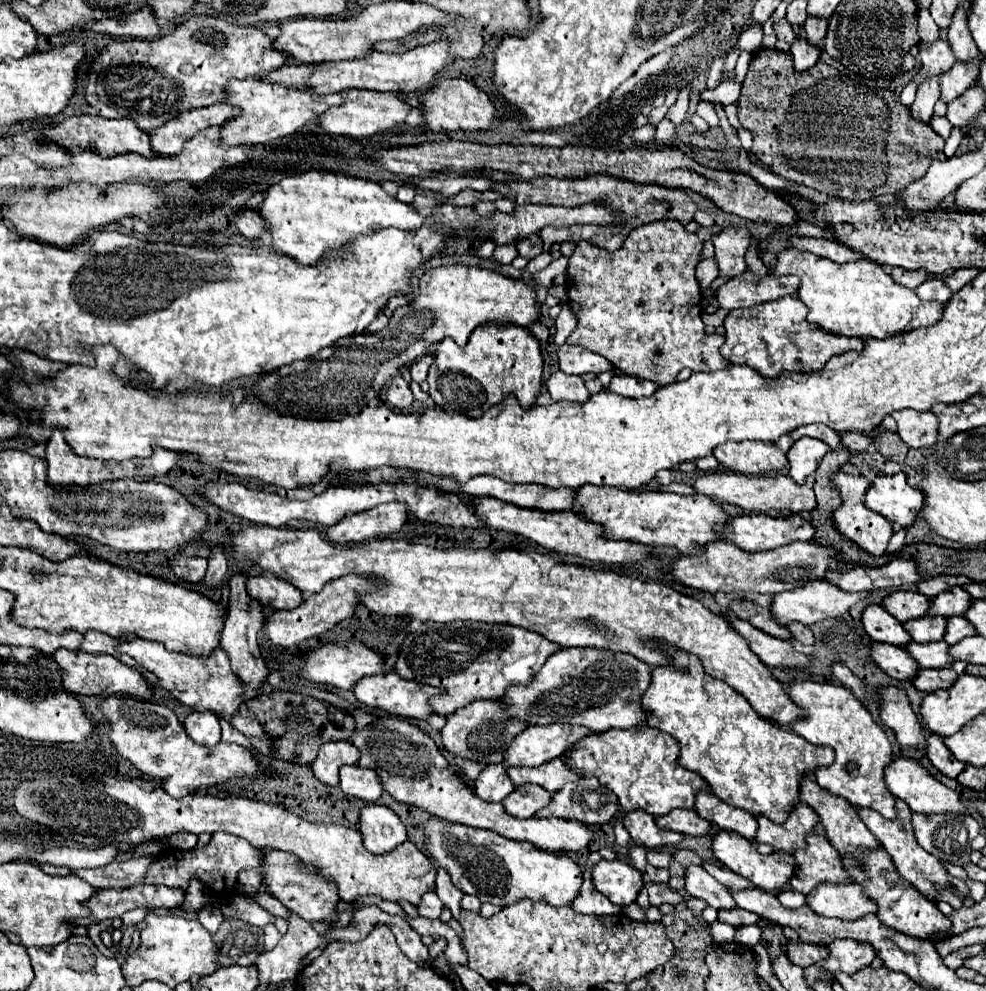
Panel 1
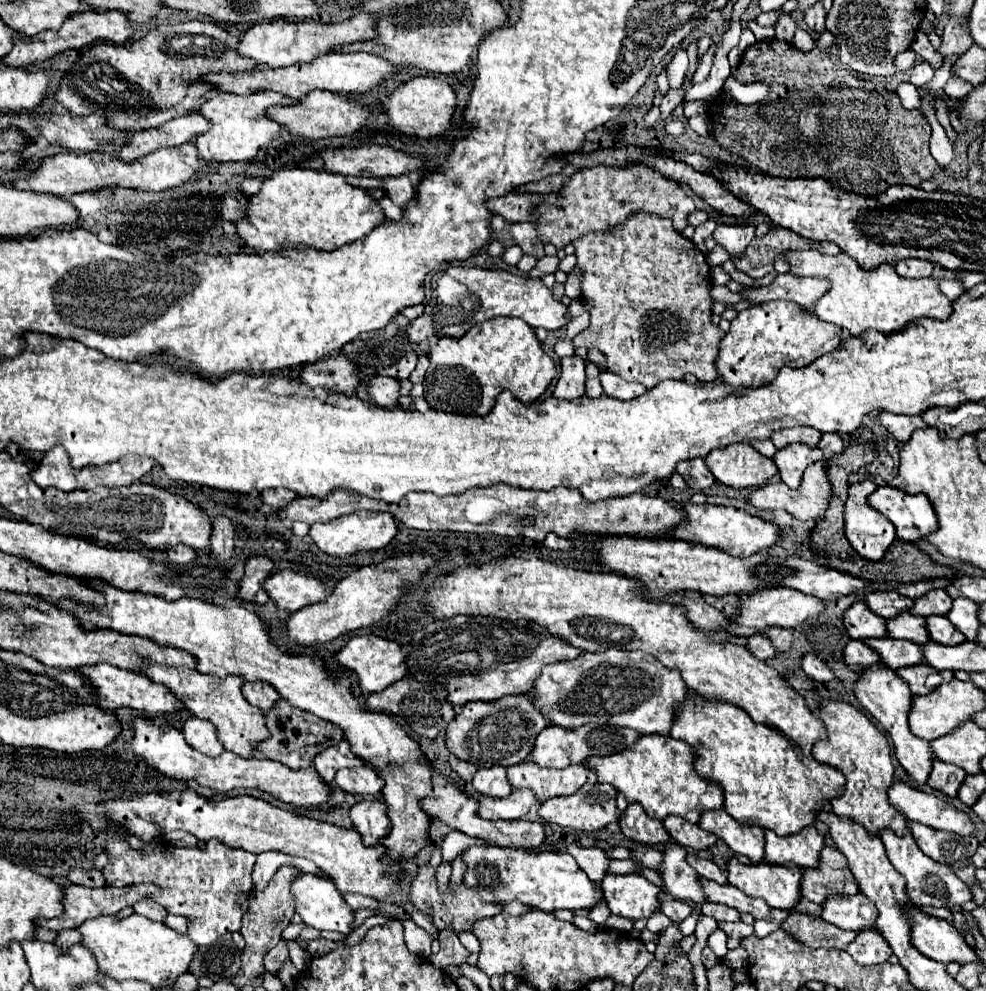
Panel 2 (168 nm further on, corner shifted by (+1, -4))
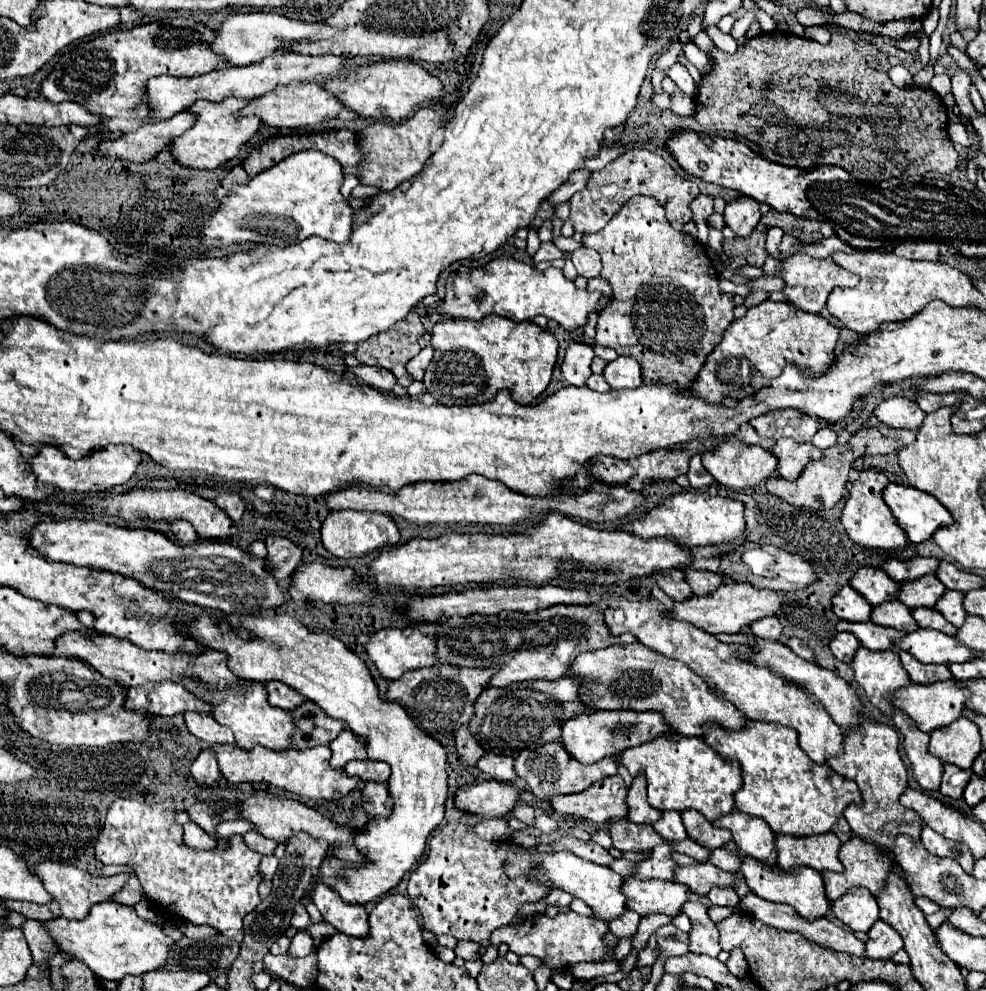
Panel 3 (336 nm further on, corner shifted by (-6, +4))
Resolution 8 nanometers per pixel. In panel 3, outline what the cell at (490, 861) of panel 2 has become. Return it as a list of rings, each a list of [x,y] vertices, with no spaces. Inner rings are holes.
[[[511,851],[507,861],[505,861],[505,873],[509,879],[515,877],[527,877],[527,879],[537,879],[549,889],[561,889],[571,893],[573,897],[583,899],[593,911],[595,917],[609,921],[619,917],[625,911],[625,895],[621,893],[621,883],[623,877],[617,875],[613,869],[583,861],[571,851],[557,851],[557,853],[543,853],[543,851]]]

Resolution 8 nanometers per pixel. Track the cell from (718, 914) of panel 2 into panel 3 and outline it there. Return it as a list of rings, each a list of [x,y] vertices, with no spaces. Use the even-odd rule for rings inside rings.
[[[713,887],[713,891],[707,893],[707,901],[711,905],[723,905],[723,907],[739,907],[739,897],[735,893],[735,889],[719,889]]]

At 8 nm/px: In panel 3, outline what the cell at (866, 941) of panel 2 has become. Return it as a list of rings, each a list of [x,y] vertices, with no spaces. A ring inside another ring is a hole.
[[[879,919],[867,933],[865,955],[869,959],[891,959],[899,949],[903,949],[901,935],[889,923]]]

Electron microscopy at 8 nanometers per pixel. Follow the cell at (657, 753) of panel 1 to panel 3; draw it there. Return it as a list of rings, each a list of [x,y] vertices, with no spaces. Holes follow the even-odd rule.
[[[675,731],[663,733],[641,747],[623,751],[619,763],[627,767],[631,777],[637,777],[639,773],[647,777],[647,797],[655,809],[695,809],[705,815],[707,821],[733,811],[733,793],[741,787],[741,769],[737,763],[725,761],[701,737],[685,737]]]

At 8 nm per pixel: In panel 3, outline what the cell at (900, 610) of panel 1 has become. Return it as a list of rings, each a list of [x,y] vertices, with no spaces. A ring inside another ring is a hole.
[[[863,567],[863,571],[855,573],[851,579],[851,587],[859,591],[873,607],[895,601],[901,591],[901,583],[893,581],[883,569]]]

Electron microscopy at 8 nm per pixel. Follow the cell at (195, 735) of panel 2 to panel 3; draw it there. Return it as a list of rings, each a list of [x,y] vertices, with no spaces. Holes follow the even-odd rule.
[[[189,711],[185,713],[185,723],[187,723],[187,729],[201,741],[205,741],[207,745],[213,745],[213,743],[235,743],[235,737],[233,733],[219,725],[211,715],[205,715],[205,713],[195,713],[195,711]]]

